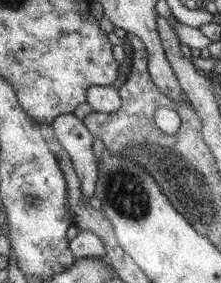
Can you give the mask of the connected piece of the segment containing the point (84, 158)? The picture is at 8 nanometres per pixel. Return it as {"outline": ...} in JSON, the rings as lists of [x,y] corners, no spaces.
{"outline":[[[74,113],[58,116],[52,124],[55,140],[58,139],[63,149],[71,154],[76,173],[82,182],[84,203],[95,193],[98,181],[96,158],[92,152],[94,137],[88,131],[83,120]]]}

